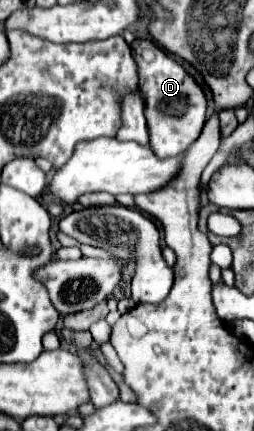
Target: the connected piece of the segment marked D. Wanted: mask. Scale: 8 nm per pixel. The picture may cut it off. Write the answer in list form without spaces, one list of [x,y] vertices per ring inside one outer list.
[[[137,38],[133,40],[131,50],[137,62],[139,90],[143,94],[145,118],[151,134],[151,142],[149,142],[151,150],[159,158],[181,154],[181,150],[187,150],[201,134],[207,116],[207,96],[203,88],[195,82],[195,78],[179,62],[175,62],[165,50],[161,50],[155,42]]]

